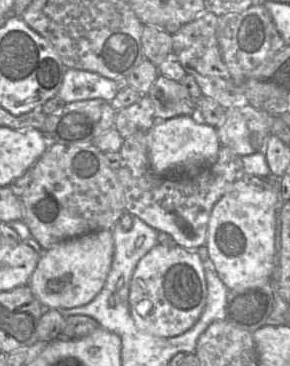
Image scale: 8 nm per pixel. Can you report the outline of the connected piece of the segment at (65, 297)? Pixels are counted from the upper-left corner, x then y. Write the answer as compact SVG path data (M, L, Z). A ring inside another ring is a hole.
M109 229L62 241L41 252L28 286L45 309L69 309L85 305L103 288L111 269L114 250L114 238Z

